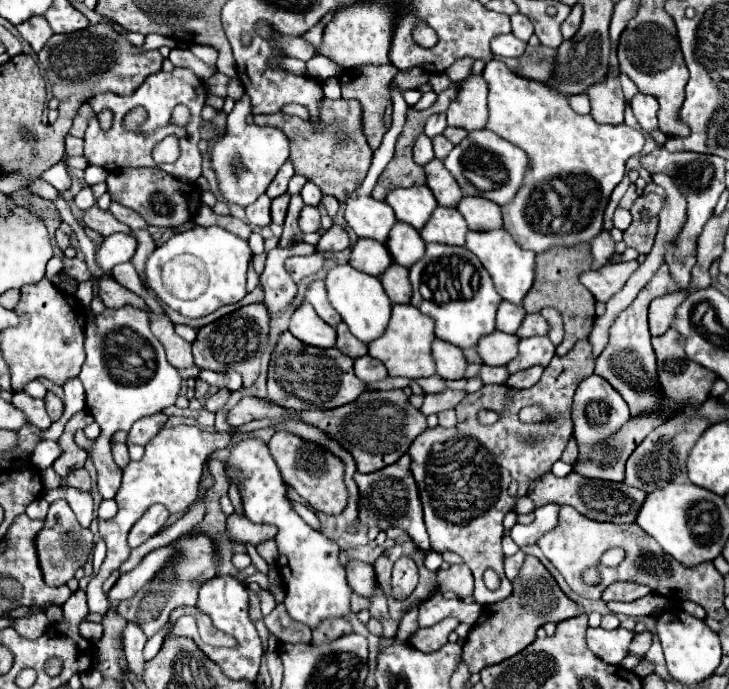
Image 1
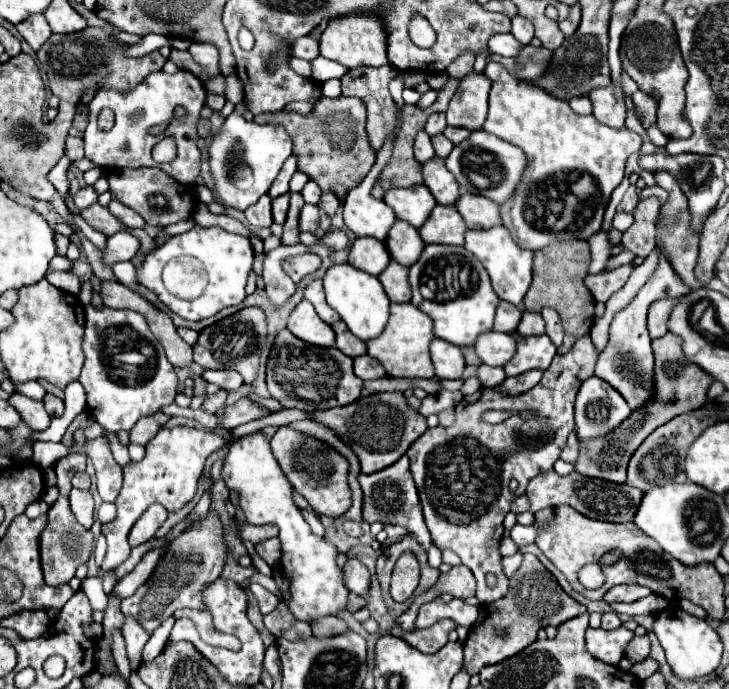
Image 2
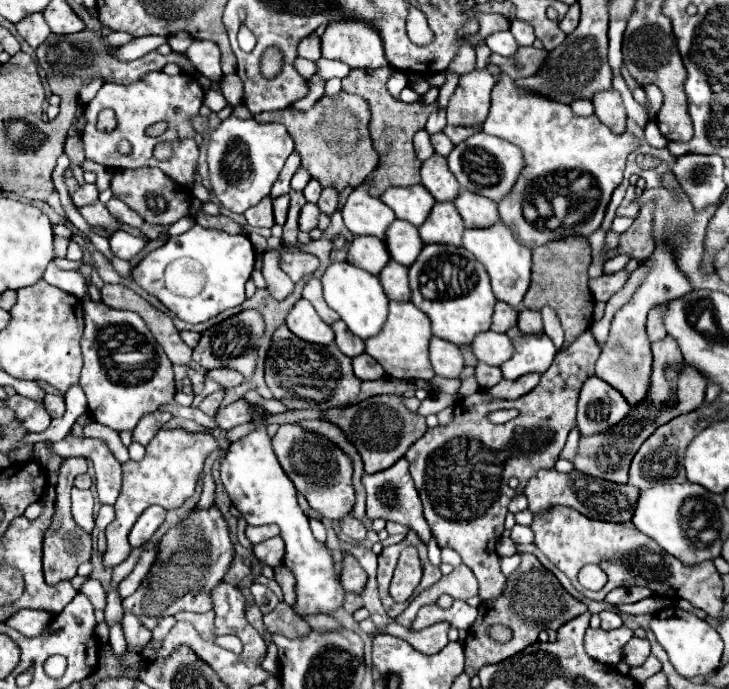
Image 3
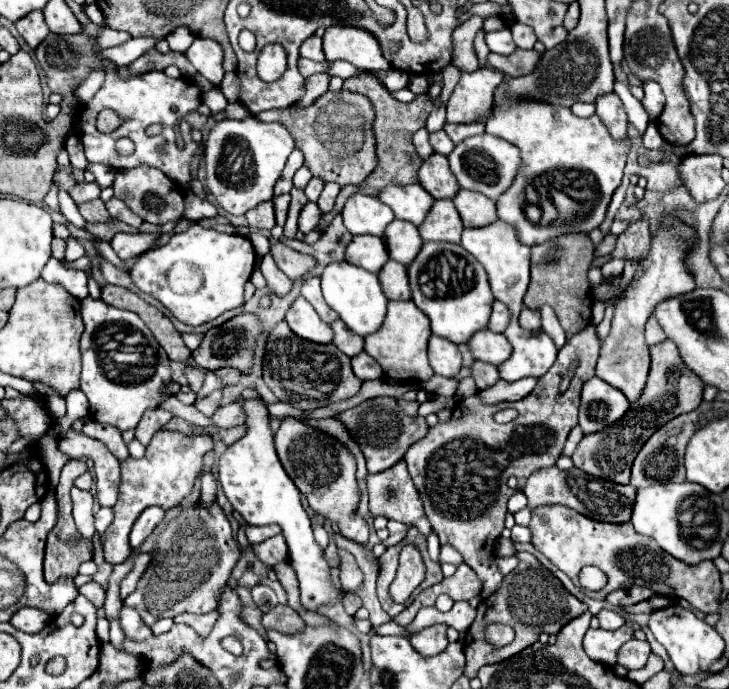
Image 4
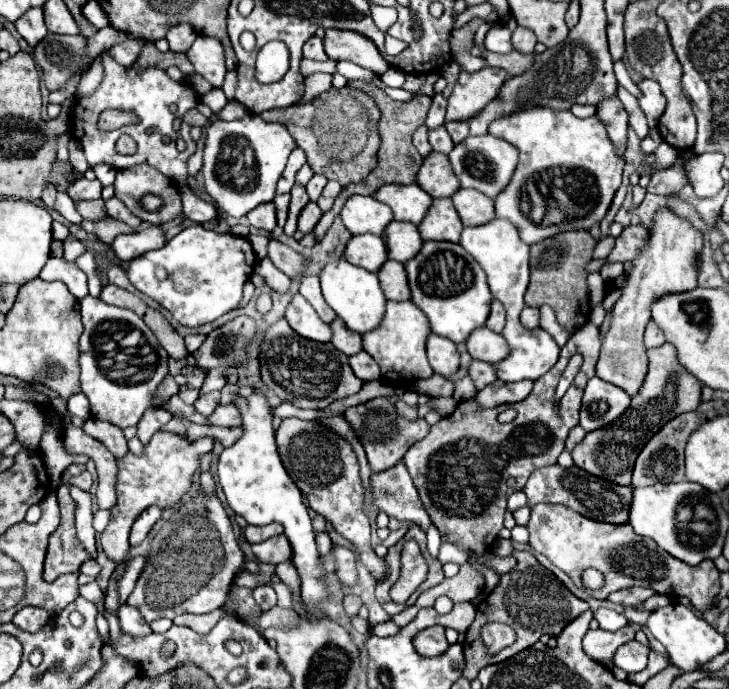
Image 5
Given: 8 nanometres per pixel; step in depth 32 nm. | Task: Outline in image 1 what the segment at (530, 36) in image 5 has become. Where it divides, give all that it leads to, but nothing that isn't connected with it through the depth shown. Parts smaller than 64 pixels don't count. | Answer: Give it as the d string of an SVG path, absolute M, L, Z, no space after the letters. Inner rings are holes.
M518 12L518 14L512 14L510 20L512 20L512 34L514 34L516 38L528 42L528 38L530 38L532 32L534 32L532 22L528 20L528 16L524 16L524 14Z

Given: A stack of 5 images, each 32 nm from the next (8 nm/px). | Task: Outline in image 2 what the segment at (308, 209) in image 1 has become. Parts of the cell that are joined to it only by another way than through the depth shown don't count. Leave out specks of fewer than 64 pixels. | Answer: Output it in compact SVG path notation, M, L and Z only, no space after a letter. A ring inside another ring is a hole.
M304 204L302 212L300 212L300 230L302 232L314 232L318 228L318 206L310 206L310 204Z

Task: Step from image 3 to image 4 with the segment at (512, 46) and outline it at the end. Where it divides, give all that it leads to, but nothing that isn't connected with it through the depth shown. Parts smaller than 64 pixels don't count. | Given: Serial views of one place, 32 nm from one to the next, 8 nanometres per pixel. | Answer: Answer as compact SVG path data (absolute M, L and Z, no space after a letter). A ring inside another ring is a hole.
M504 28L500 32L488 32L486 44L488 44L490 52L502 54L502 56L508 56L508 54L512 54L516 50L516 44L514 44L512 34L510 34L508 28Z

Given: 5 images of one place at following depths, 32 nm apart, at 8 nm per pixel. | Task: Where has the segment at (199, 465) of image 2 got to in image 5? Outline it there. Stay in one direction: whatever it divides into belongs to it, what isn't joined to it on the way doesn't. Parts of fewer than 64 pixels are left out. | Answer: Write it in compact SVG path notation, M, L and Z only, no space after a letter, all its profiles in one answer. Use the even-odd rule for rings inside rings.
M156 432L152 440L144 446L142 456L134 456L128 452L128 456L118 458L118 482L116 482L116 506L110 508L112 520L108 528L102 532L100 542L104 544L104 552L112 562L124 562L130 550L128 534L134 524L134 520L148 508L148 506L160 506L160 508L172 508L176 506L182 496L190 490L194 472L200 468L200 456L210 452L214 446L214 440L204 436L194 442L190 442L186 436L174 434L174 432Z

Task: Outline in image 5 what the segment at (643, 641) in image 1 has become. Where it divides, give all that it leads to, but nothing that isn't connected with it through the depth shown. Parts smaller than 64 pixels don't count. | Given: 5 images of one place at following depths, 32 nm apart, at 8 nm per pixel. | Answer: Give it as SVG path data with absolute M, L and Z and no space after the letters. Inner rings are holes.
M630 640L628 644L622 644L614 656L614 666L622 668L624 672L640 672L646 668L650 648L640 644L638 640Z

